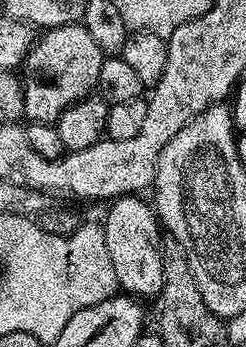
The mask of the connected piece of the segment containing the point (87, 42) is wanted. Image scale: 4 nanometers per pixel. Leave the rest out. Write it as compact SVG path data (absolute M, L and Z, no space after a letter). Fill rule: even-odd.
M82 24L53 26L41 34L44 35L33 41L22 63L23 117L28 122L55 123L66 108L93 93L98 68L102 68L106 56Z

